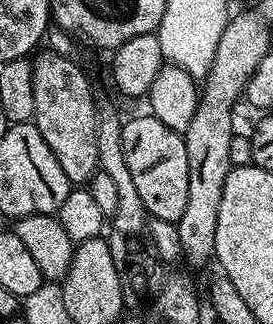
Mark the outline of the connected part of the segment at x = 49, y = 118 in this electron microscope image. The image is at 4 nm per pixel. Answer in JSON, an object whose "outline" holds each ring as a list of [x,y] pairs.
{"outline":[[[45,51],[38,59],[32,60],[33,106],[32,122],[36,123],[43,141],[51,145],[55,161],[63,173],[67,173],[70,184],[85,185],[98,171],[99,145],[97,144],[97,108],[98,100],[93,100],[93,87],[85,76],[85,71],[73,59],[65,55],[56,55]]]}

